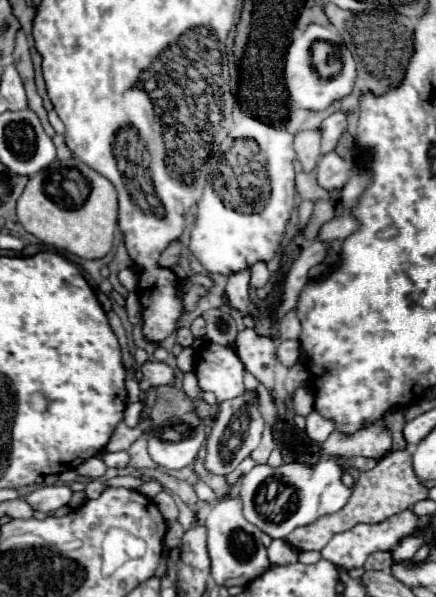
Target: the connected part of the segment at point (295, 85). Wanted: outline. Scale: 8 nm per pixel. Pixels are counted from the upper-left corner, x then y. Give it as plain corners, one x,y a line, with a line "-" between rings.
310,25
288,47
286,65
284,65
284,77
286,77
286,87
288,87
290,101
294,105
298,105
298,107
306,107
306,109
312,109
312,111
322,111
322,109
330,107
334,101
350,95
352,89
354,89
354,81
356,81
356,67
354,67
354,63
342,65
342,73
338,73
338,75
334,75
330,79
322,79
318,73
314,73
314,69
310,69
310,41
318,41
318,37
334,37
334,33
330,33
330,27

